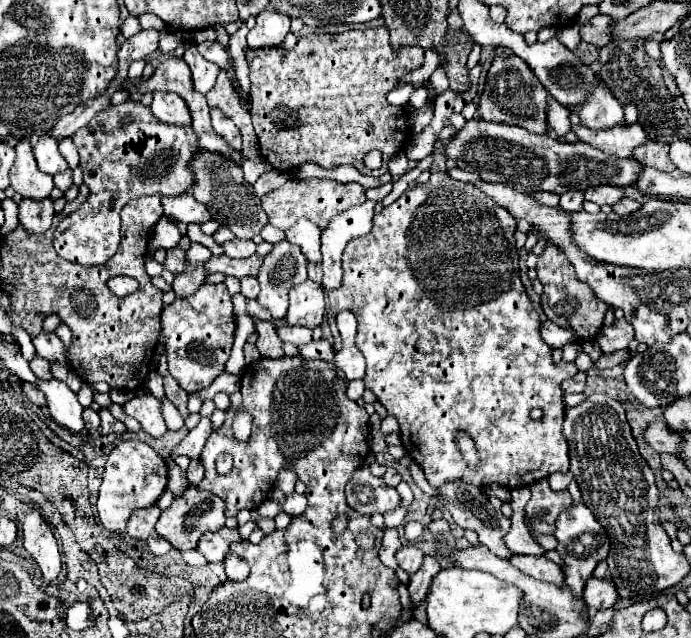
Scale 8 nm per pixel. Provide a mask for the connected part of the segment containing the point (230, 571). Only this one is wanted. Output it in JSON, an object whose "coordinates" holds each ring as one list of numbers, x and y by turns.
{"coordinates":[[228,554,226,560,224,560,224,566,226,566,226,576,228,576,230,580,240,582,240,580,246,580,246,578,250,576,250,566,248,566,248,562,244,562,244,560,242,560,240,556,236,556,236,554]]}

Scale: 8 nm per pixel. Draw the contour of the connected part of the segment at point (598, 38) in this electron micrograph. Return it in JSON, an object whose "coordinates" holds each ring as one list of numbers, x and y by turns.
{"coordinates":[[604,14,590,18,580,26,580,36,594,46,606,46,610,42,610,18]]}

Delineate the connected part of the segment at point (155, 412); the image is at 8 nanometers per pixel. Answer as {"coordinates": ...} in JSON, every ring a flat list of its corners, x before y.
{"coordinates":[[152,394,132,398,132,400,124,402,122,408,128,416,132,416,140,422,144,432,148,432,154,438,162,436,168,430,166,422,164,422,164,416,162,416,162,402,156,400]]}

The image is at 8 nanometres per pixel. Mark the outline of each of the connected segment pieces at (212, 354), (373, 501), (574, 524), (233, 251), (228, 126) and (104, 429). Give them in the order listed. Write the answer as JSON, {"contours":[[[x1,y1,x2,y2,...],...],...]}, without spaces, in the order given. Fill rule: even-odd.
{"contours":[[[202,284,190,298,176,298,162,310,168,370,186,392,208,388,224,370,234,342,234,328,236,318,232,312,232,298,224,284]],[[362,464,354,472,352,482,348,482,346,498,348,504,358,514,366,514,366,516,372,516,374,512,386,514,390,510,396,510,402,504,402,496,398,494,398,490,386,486,382,478,372,476,366,464]],[[572,506,566,512,562,512,556,520,556,532,554,536,558,538,558,554,564,558,564,574,566,574,566,584,572,588,572,594,576,598,582,598,584,582,592,576,592,570,598,566,600,560,604,560,610,552,610,538,602,524,596,520,596,516,584,506]],[[230,240,222,244,224,254,230,258,248,258,256,252,256,244,252,240]],[[216,108,210,114,212,114,212,128,216,130,216,134,220,134,228,142,228,146,232,146,236,152,240,152,242,150,242,136,240,136,240,130,236,128,236,124]],[[102,408,98,414,100,414,100,418,102,418,100,428,98,428,100,434,122,434,122,432,126,432,124,422,116,420,108,408]]]}

